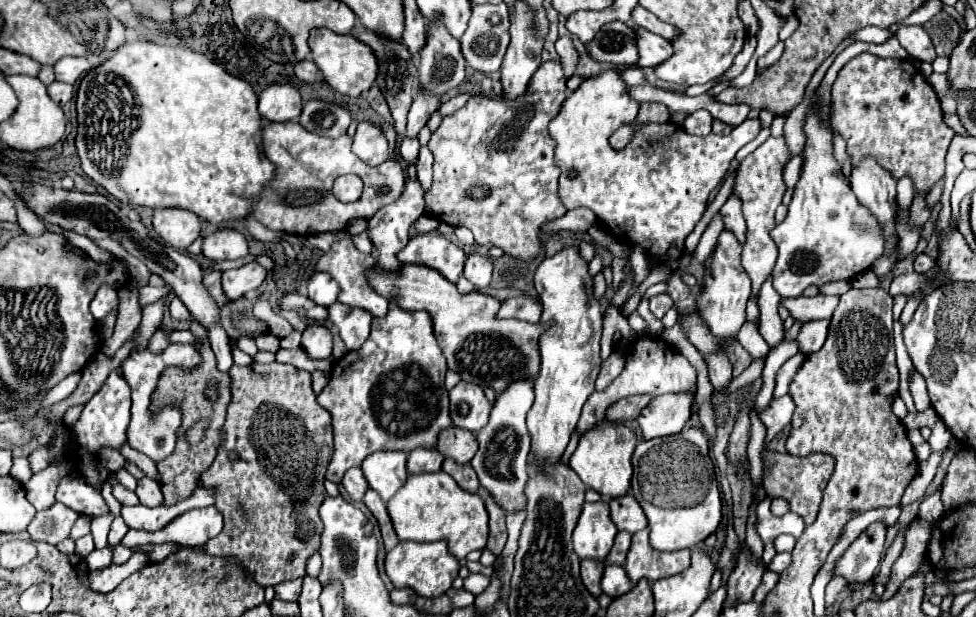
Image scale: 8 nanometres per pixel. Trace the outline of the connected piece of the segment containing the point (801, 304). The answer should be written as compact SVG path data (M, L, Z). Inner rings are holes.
M817 294L815 298L807 298L807 296L797 296L797 298L781 298L781 304L789 310L789 314L805 324L811 320L821 320L821 318L829 318L835 310L835 306L839 304L837 296L823 296Z

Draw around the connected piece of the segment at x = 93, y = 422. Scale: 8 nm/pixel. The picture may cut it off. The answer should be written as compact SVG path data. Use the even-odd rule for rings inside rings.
M115 370L109 374L103 388L85 404L83 414L77 420L77 424L71 426L73 442L77 446L87 448L91 454L95 454L103 446L111 446L111 448L119 450L119 446L127 440L125 430L129 426L129 416L131 416L129 408L131 408L131 390L129 390L127 382L123 380L123 376Z

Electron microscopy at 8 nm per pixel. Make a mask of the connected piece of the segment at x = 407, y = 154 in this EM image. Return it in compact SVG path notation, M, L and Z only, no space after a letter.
M405 138L401 144L401 156L409 164L411 160L417 160L419 154L419 140L417 138Z

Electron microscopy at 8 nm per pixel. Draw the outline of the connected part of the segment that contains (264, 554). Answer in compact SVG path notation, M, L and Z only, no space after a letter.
M253 362L249 366L231 366L229 374L231 374L233 400L231 400L231 404L227 408L227 422L223 426L223 446L219 446L219 454L217 454L215 462L211 464L211 470L207 470L207 474L203 474L203 484L201 484L201 486L215 486L217 488L217 502L215 502L215 506L223 514L225 526L223 526L221 534L211 538L201 548L207 554L213 554L213 556L235 556L243 564L243 568L257 580L257 583L265 588L266 586L275 586L276 583L285 582L285 580L303 578L307 560L313 556L313 552L319 552L321 532L323 532L323 522L319 518L319 506L325 500L323 478L325 478L327 464L329 464L329 460L333 456L331 414L323 406L319 406L319 402L317 402L317 398L315 398L315 394L311 390L311 374L305 372L305 370L299 370L295 366L279 364L279 362L271 362L271 364L255 364Z

